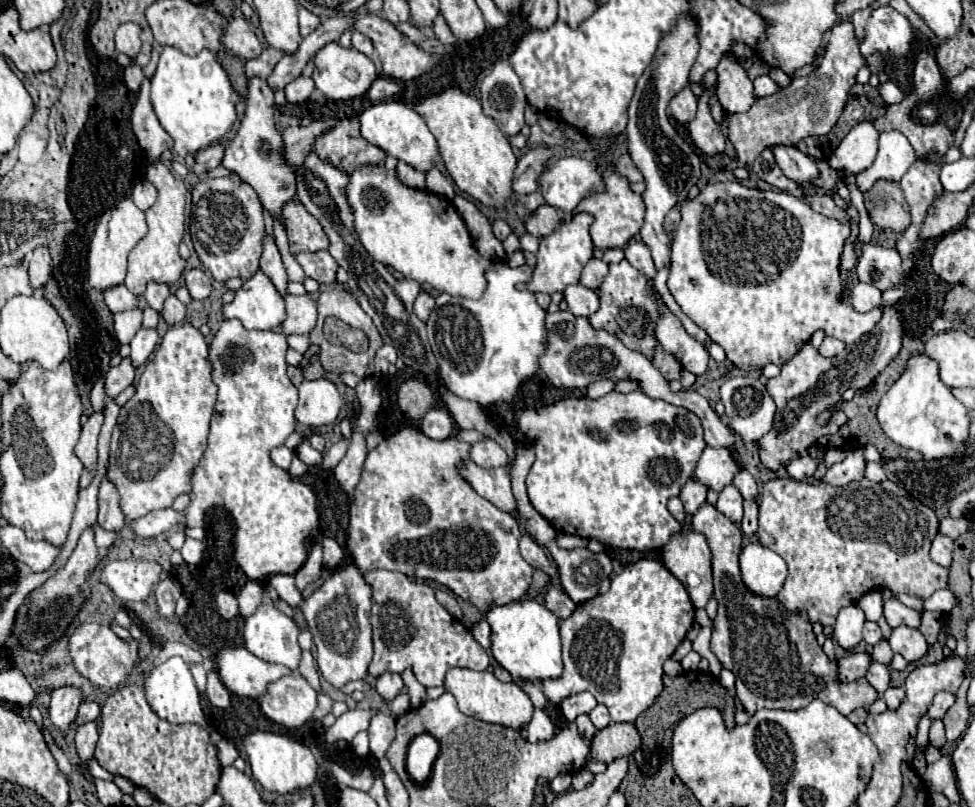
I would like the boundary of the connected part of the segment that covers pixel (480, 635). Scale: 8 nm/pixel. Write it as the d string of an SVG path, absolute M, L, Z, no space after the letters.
M484 618L470 626L470 634L482 648L490 646L490 630L488 630L488 622L484 622Z

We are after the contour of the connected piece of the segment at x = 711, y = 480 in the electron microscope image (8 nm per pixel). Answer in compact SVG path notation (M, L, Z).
M706 446L696 464L694 476L712 490L720 492L724 486L728 486L734 480L738 472L740 472L740 464L736 462L732 450Z

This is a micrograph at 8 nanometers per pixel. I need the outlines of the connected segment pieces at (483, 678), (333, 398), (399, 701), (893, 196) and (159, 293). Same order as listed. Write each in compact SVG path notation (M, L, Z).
M450 668L446 672L444 688L456 696L460 712L464 712L466 716L486 720L492 724L502 724L508 728L526 728L528 718L532 716L532 710L534 710L530 698L514 682L510 682L510 684L500 682L488 670L476 672L470 668Z
M326 378L302 380L302 384L298 384L298 394L296 420L304 426L332 424L344 404L334 382Z
M404 686L400 690L400 694L392 700L392 706L388 708L388 714L392 714L394 718L404 716L410 710L410 698L408 698L408 686Z
M878 180L864 194L864 204L870 214L870 220L880 228L904 232L910 224L908 204L896 182Z
M148 282L146 284L146 290L144 290L144 298L146 298L146 302L154 308L154 310L158 310L160 312L160 306L162 306L162 302L164 302L164 298L170 294L170 286L166 286L166 284L160 284L160 282Z

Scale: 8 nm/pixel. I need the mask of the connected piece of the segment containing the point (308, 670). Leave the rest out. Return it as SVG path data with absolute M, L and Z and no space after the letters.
M302 650L302 656L300 656L300 664L298 664L298 672L308 680L308 684L320 692L320 682L318 682L318 672L316 672L316 666L314 666L314 658L308 650Z

